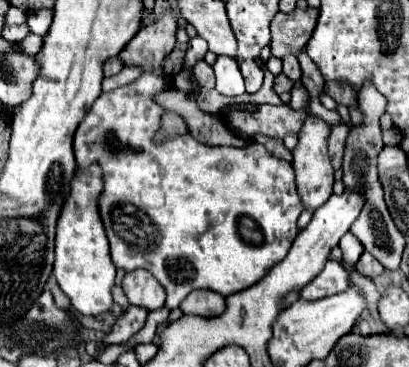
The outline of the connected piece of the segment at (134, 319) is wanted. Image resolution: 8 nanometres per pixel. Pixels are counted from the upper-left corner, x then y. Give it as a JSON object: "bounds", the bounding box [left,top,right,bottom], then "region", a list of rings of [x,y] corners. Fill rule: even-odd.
{"bounds":[102,305,148,345],"region":[[[130,305],[128,309],[124,309],[124,313],[120,317],[116,317],[116,323],[114,323],[112,331],[102,339],[102,343],[104,345],[126,343],[134,333],[138,333],[144,327],[146,315],[148,315],[146,309]]]}

